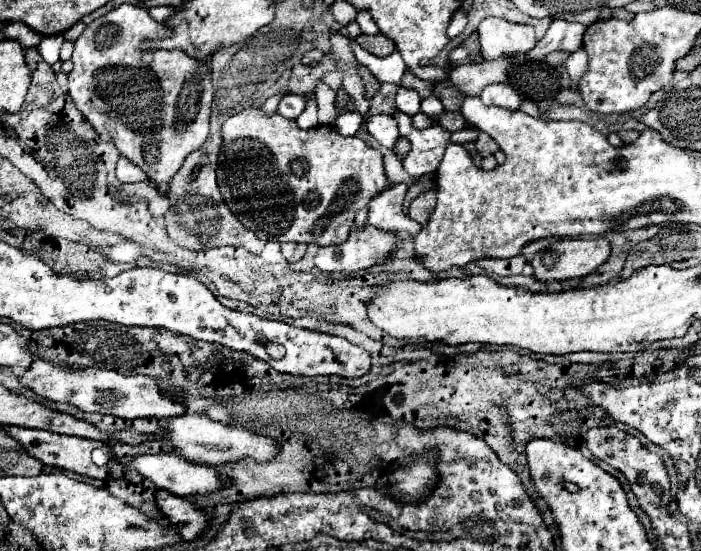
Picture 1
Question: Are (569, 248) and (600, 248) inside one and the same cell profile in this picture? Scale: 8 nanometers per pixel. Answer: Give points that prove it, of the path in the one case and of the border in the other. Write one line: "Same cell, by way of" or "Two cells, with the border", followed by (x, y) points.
Same cell, by way of (583, 256)

